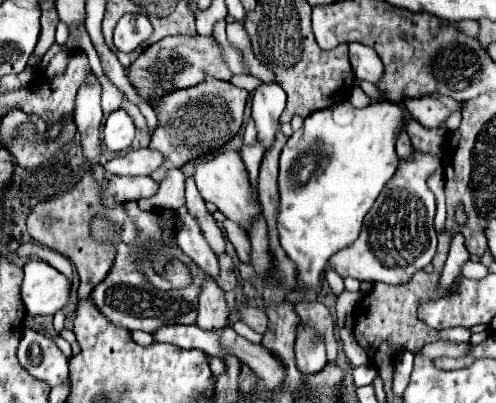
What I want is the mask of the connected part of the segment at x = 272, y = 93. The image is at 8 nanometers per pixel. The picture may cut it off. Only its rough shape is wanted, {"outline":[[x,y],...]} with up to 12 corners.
{"outline":[[261,83],[253,95],[257,139],[265,149],[285,109],[285,91]]}

